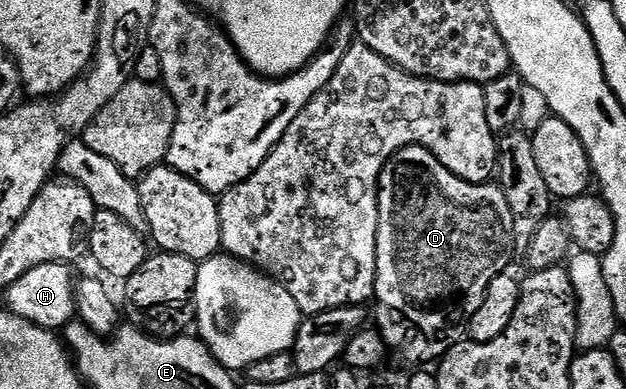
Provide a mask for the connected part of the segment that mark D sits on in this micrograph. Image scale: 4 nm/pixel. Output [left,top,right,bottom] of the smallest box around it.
[374,145,516,367]

